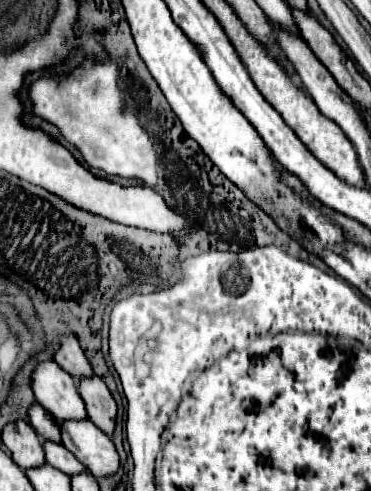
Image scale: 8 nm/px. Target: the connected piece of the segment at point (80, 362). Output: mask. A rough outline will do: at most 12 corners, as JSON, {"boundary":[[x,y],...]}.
{"boundary":[[74,335],[62,337],[54,361],[76,383],[94,371]]}

